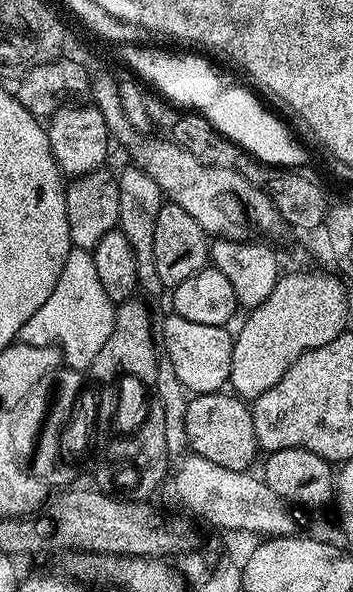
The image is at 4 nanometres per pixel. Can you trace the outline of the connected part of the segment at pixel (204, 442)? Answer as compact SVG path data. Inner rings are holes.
M218 393L216 395L193 395L186 405L186 433L189 442L188 450L199 457L207 457L207 461L215 461L215 465L223 465L223 469L232 471L249 471L253 458L259 455L255 425L250 404L236 394Z

